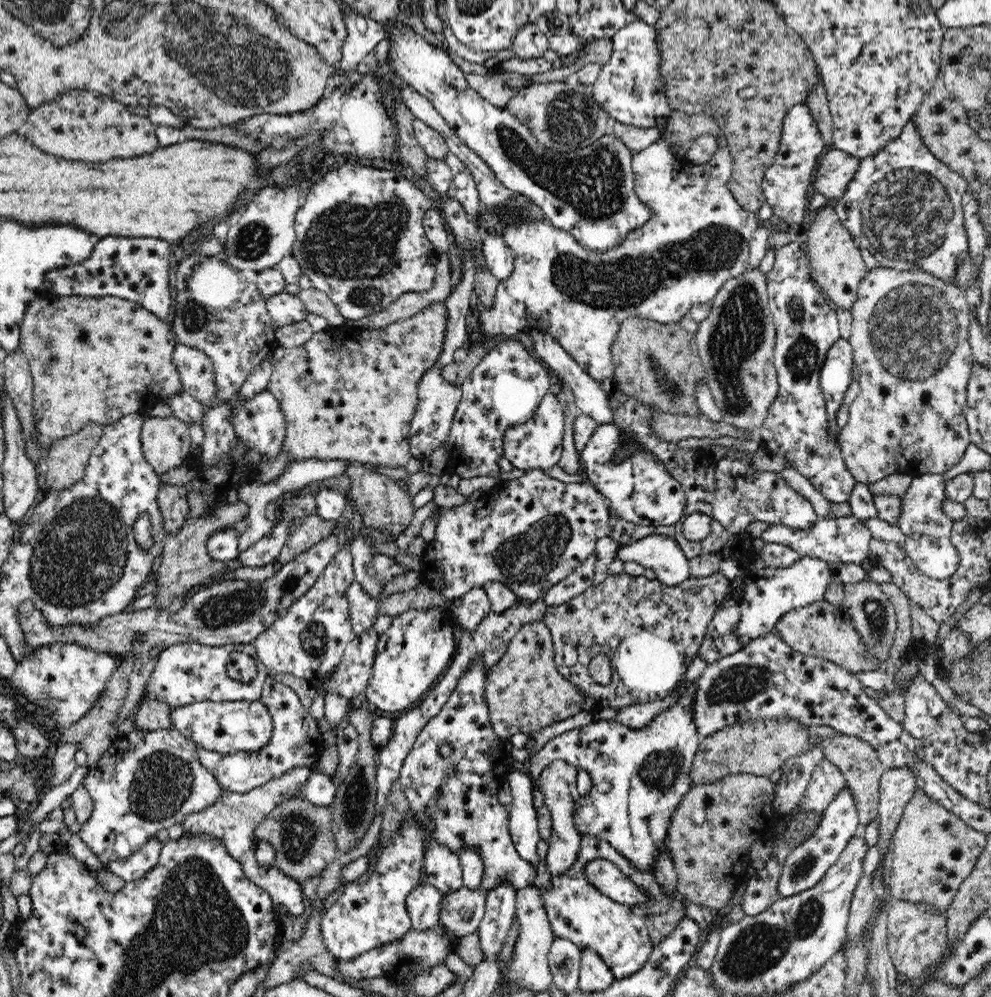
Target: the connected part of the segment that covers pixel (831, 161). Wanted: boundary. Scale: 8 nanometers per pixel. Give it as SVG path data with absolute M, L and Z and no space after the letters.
M833 149L822 157L816 168L813 190L828 197L840 199L854 180L861 160L850 154Z

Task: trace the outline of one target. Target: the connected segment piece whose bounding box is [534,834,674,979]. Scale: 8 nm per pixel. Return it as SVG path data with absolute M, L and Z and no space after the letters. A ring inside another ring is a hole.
M581 834L581 846L574 864L562 874L550 874L551 888L544 889L542 885L534 885L540 891L540 899L544 903L544 910L548 923L555 938L566 939L578 949L592 949L596 951L606 966L612 971L614 978L623 979L634 974L644 966L653 951L653 946L647 929L647 918L650 915L666 914L674 901L664 894L656 883L652 872L646 872L634 866L625 856L622 856L607 840L593 834ZM604 859L613 862L636 885L642 886L653 900L652 905L628 906L612 900L602 894L596 887L590 885L585 873L586 865L593 860Z

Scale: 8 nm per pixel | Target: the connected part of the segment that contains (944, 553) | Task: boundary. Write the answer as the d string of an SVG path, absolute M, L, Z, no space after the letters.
M945 473L913 476L910 488L903 496L903 509L899 518L899 527L905 536L906 558L912 559L926 576L940 582L956 572L961 559L951 540L952 519L942 511L946 481Z

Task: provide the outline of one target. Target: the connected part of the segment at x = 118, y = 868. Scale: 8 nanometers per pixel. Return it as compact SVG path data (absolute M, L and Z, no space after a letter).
M156 837L148 839L140 850L126 858L110 861L106 867L116 876L124 878L126 883L139 880L158 864L162 846Z

